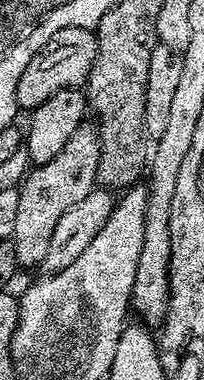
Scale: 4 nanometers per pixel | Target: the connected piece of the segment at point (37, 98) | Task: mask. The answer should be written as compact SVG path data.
M68 26L57 32L34 55L32 62L28 62L28 70L24 70L24 74L20 76L20 82L16 88L19 109L38 108L44 102L48 102L48 98L52 98L52 94L60 94L60 90L65 88L81 89L96 62L97 49L98 37L89 28Z

